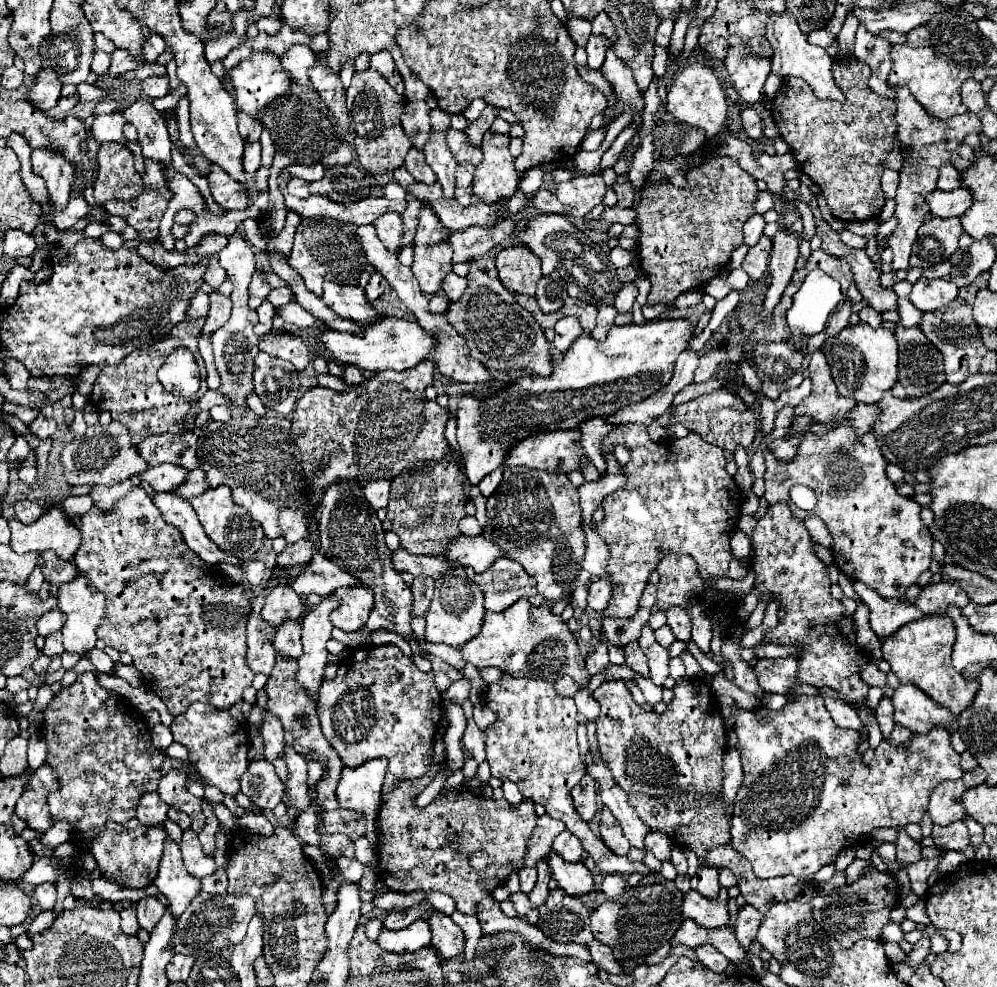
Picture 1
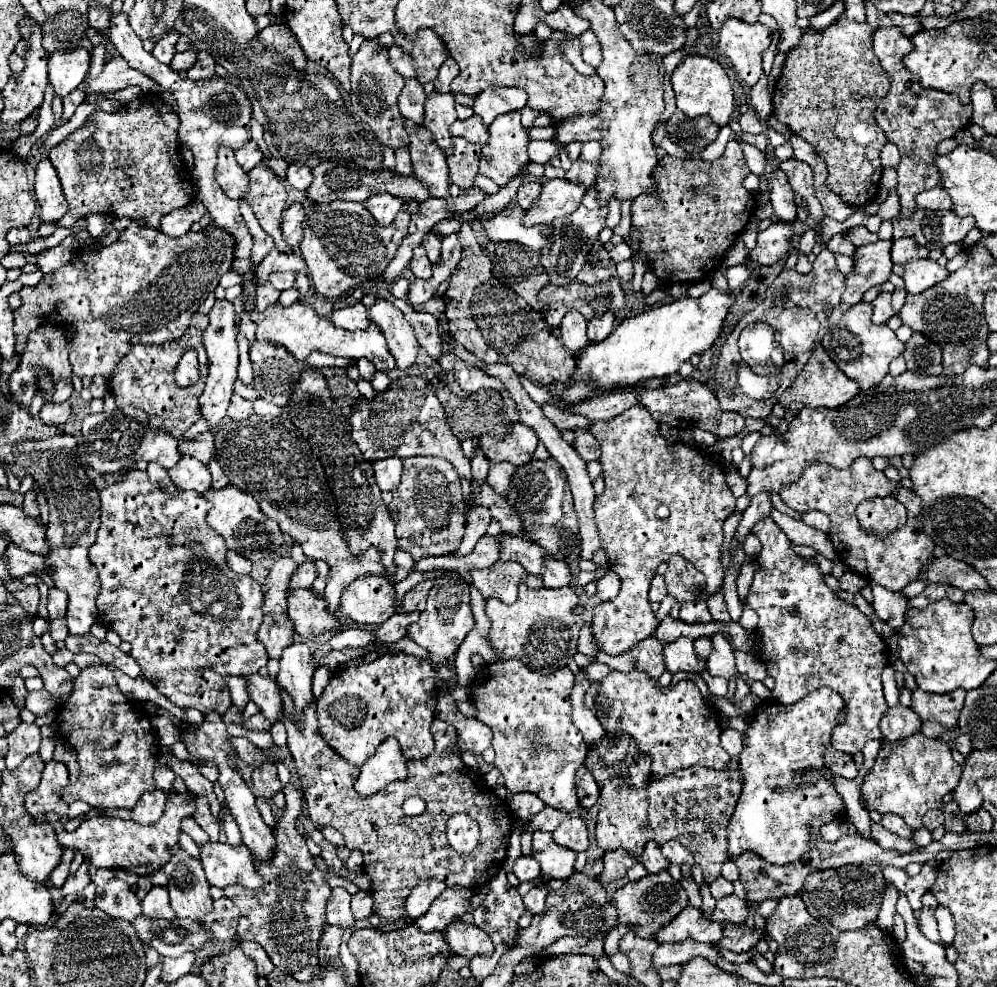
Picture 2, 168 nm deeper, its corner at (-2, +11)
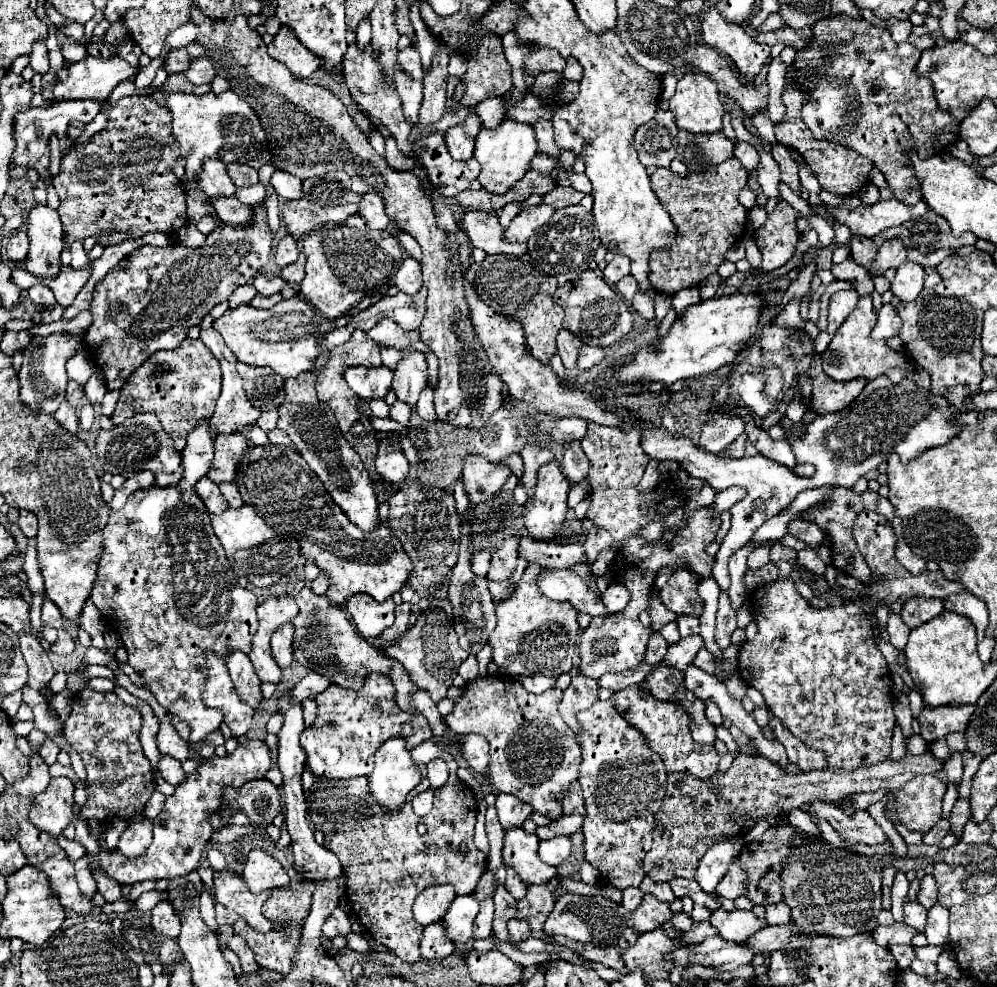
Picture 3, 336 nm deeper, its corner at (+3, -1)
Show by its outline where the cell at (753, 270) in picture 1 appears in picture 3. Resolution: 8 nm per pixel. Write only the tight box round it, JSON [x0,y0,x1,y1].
[756,202,800,272]

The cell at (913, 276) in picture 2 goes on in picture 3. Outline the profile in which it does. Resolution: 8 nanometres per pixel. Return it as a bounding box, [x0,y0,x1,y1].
[892,262,926,302]

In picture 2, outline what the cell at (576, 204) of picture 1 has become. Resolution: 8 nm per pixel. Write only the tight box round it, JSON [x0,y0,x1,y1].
[523,178,585,224]

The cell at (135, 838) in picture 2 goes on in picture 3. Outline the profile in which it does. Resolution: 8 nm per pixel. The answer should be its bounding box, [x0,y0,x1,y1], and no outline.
[84,740,270,884]

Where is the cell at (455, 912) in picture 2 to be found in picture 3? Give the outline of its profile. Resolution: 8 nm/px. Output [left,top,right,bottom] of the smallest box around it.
[440,894,478,944]

